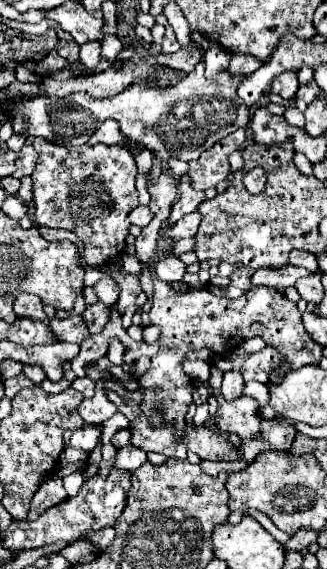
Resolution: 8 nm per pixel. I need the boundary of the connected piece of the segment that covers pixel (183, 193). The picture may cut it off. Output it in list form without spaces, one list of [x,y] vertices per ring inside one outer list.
[[[180,177],[180,183],[178,183],[178,191],[180,191],[180,199],[176,201],[176,205],[172,207],[172,213],[170,213],[170,225],[174,221],[178,221],[180,217],[192,213],[198,209],[198,205],[202,201],[206,201],[206,193],[204,191],[198,191],[198,189],[192,189],[192,181],[188,181],[188,177]]]

